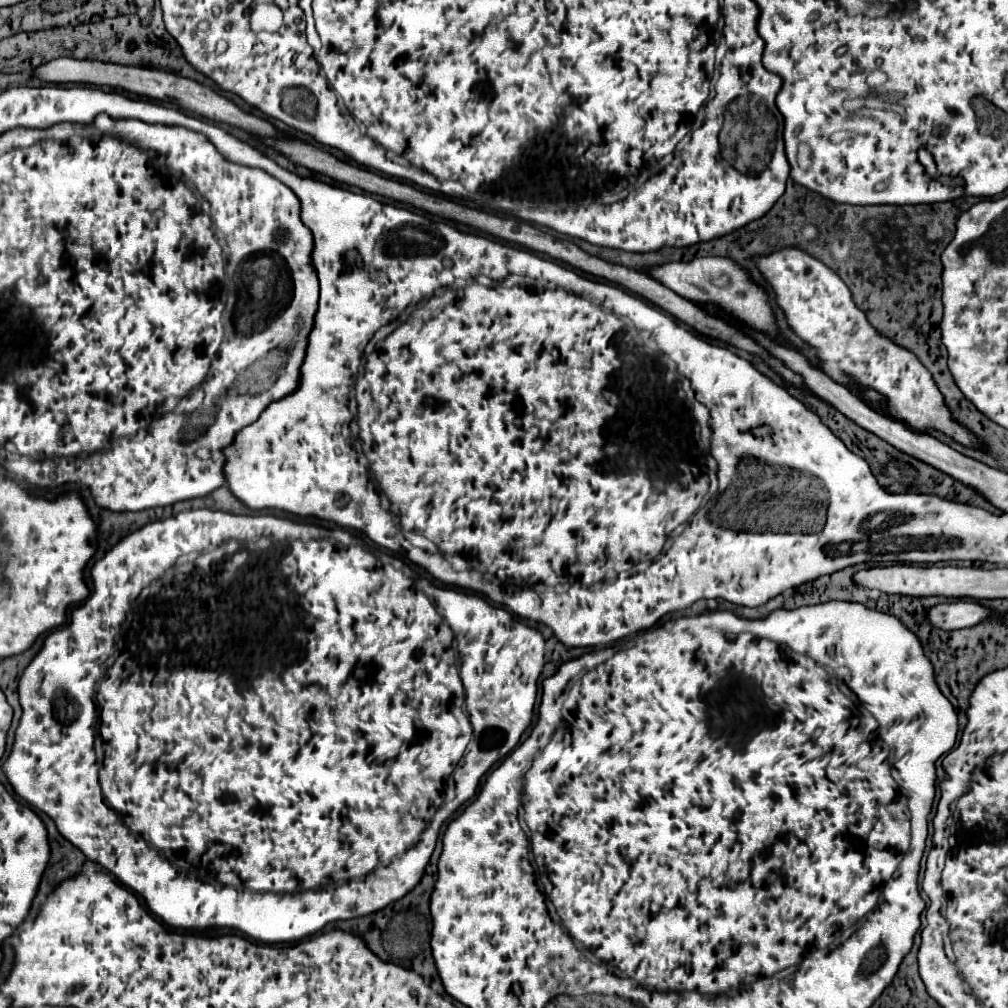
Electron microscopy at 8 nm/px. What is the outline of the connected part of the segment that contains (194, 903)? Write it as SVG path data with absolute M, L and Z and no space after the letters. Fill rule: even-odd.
M186 510L172 518L146 524L144 528L122 538L116 546L112 546L104 554L104 558L100 558L92 566L90 576L92 576L92 594L78 608L72 610L70 624L46 636L42 650L34 656L34 660L26 666L24 674L20 676L18 692L20 692L20 704L24 714L20 718L12 750L2 764L2 770L20 798L24 798L34 808L46 812L54 820L58 832L68 842L72 842L88 860L112 872L124 886L138 892L146 900L146 906L150 908L150 912L156 914L164 924L168 924L174 930L202 932L210 928L218 928L218 930L228 928L228 930L238 930L240 934L256 942L266 942L266 944L296 942L320 932L330 922L368 916L388 906L390 902L400 900L402 896L406 896L406 892L410 892L420 882L424 866L428 864L436 846L442 824L466 800L470 800L476 794L480 786L480 778L500 758L504 758L508 752L512 752L518 746L520 736L532 722L532 712L536 702L536 680L544 666L542 634L536 628L530 628L520 620L512 618L512 614L508 614L506 610L492 608L484 598L476 594L468 594L454 588L440 588L428 582L426 578L416 580L418 588L422 590L420 592L412 578L408 578L402 570L396 570L392 564L380 560L376 554L360 546L358 538L346 530L328 530L316 524L300 524L300 522L272 516L272 514L236 516L222 510ZM242 548L244 548L244 582L238 580L238 566L234 568L230 566L232 556ZM190 552L196 552L198 558L192 562L174 566L178 556L190 554ZM436 610L450 624L452 630L448 634L440 632L442 616ZM134 618L144 620L144 624L156 626L156 630L164 628L164 634L156 632L156 636L152 638L150 636L142 638L142 634L138 636L134 626L130 626L134 624ZM454 636L458 640L458 650L452 648ZM158 650L162 652L156 654L156 660L150 660L150 656ZM118 680L128 682L134 688L130 692L126 690L118 692L116 688ZM420 682L426 686L424 694L428 694L428 698L422 698ZM464 688L468 696L470 720L464 704ZM92 726L100 742L98 748L94 748L96 738L92 736ZM150 784L154 784L154 798L140 794L140 792L150 792Z

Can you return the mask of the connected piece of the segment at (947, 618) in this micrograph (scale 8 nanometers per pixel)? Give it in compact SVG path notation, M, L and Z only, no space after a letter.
M952 602L952 604L938 604L930 608L928 620L932 626L942 630L960 630L980 624L992 616L992 610L978 604L978 602Z

